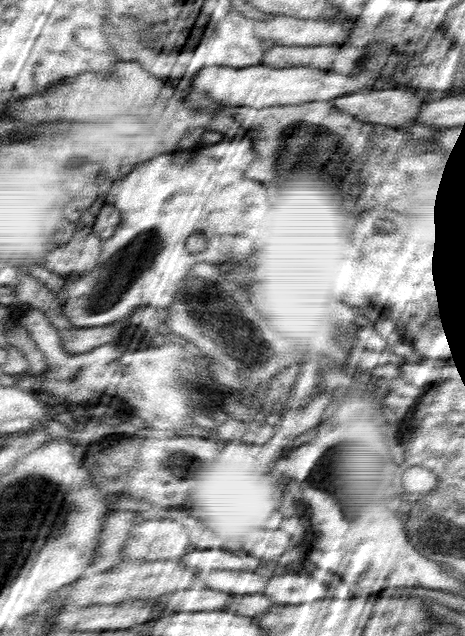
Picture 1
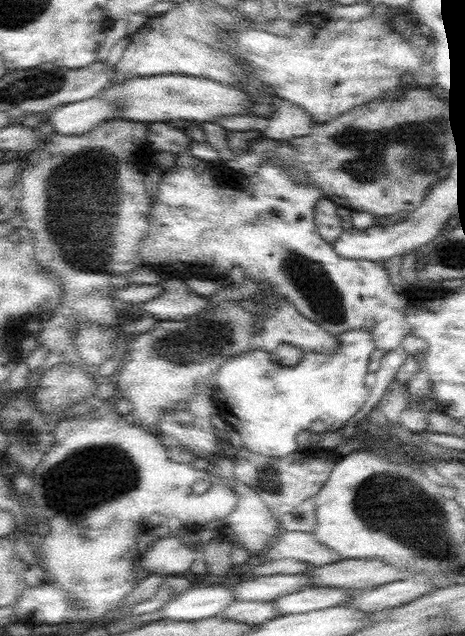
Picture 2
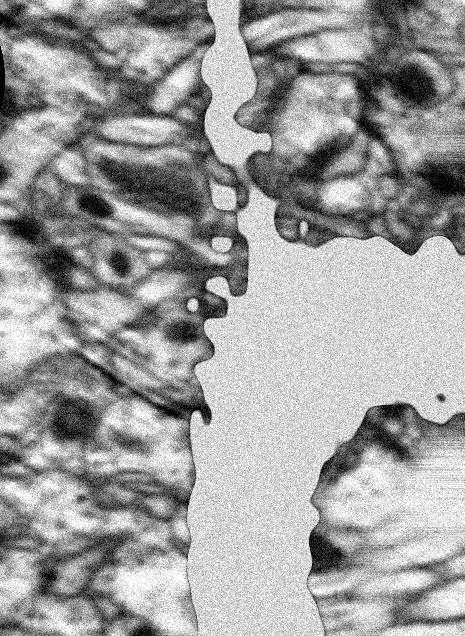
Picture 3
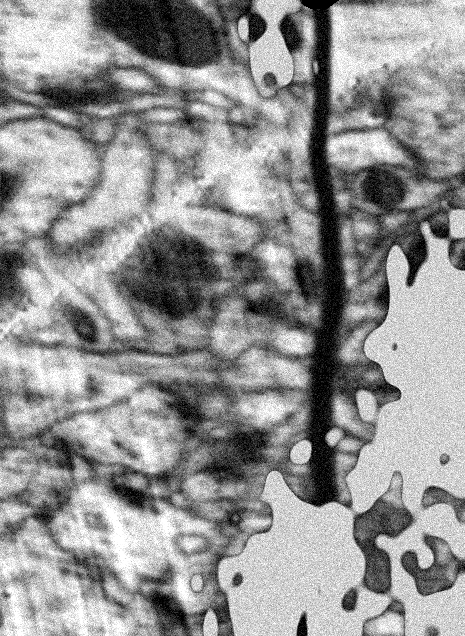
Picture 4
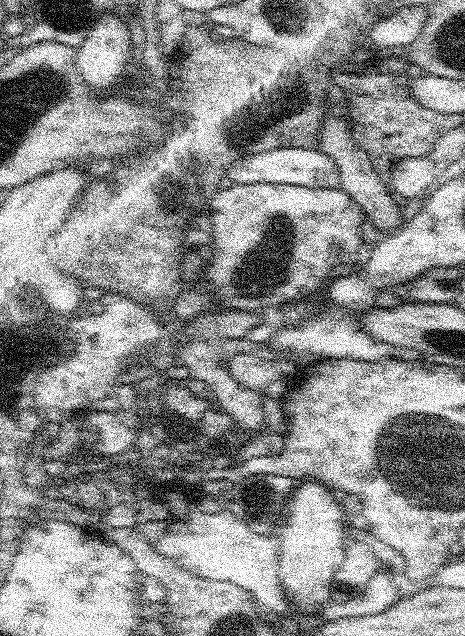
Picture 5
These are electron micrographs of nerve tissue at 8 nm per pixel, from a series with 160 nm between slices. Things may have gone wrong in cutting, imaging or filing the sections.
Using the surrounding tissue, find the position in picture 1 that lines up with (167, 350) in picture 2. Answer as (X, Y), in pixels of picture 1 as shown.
(269, 356)

